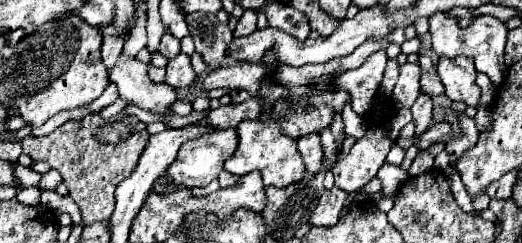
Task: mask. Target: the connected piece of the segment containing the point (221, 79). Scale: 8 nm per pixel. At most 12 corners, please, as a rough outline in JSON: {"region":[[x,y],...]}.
{"region":[[262,65],[214,69],[200,87],[244,89],[254,95],[266,71]]}

